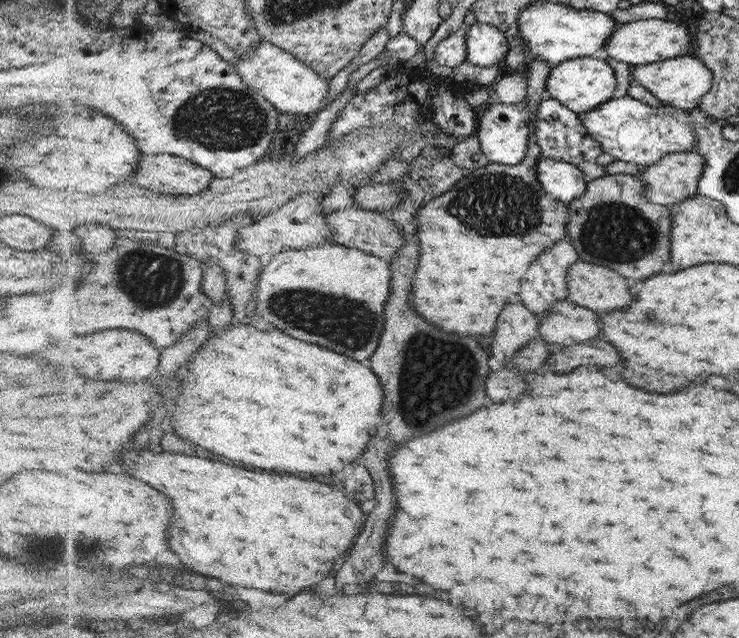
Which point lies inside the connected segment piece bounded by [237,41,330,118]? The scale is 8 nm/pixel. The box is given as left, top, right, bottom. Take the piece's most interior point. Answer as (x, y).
(291, 85)

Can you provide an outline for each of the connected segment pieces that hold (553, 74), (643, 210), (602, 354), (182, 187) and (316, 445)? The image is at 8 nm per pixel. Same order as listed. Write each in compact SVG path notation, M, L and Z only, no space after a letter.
M603 55L578 57L562 61L556 67L551 67L546 77L545 90L550 98L556 98L564 106L571 107L576 113L599 108L606 101L612 100L616 91L617 80L615 70L606 62Z
M628 174L604 175L601 178L588 179L586 191L567 204L571 220L568 222L567 240L576 248L580 261L592 263L618 271L624 278L642 280L662 270L664 262L671 258L672 218L670 207L652 203L644 196L643 179Z
M586 340L572 345L550 343L546 372L572 372L580 366L616 366L620 362L616 350L604 340Z
M146 155L131 177L134 184L160 194L198 194L216 178L212 170L174 155Z
M237 321L210 335L192 357L172 424L178 436L248 466L268 468L271 472L334 474L344 464L358 460L360 454L356 452L362 452L368 444L382 406L384 388L380 384L379 376L356 359L300 340L278 326L261 327Z

